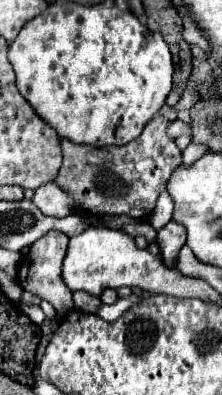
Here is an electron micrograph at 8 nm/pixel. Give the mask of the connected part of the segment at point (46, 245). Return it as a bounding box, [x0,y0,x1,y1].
[19,230,73,316]

